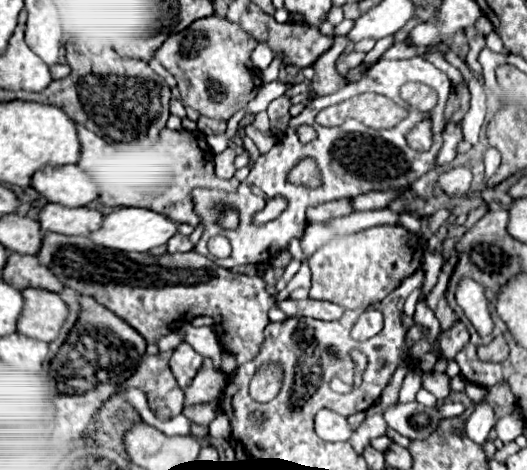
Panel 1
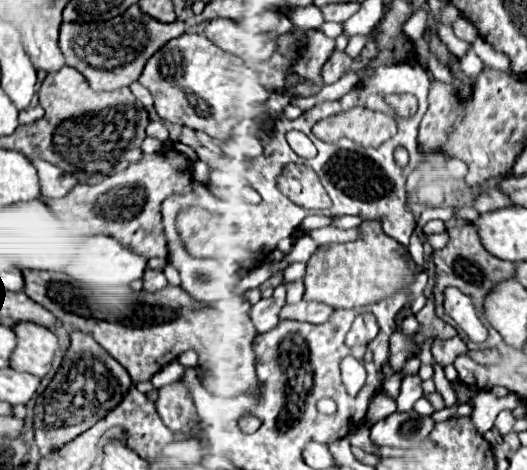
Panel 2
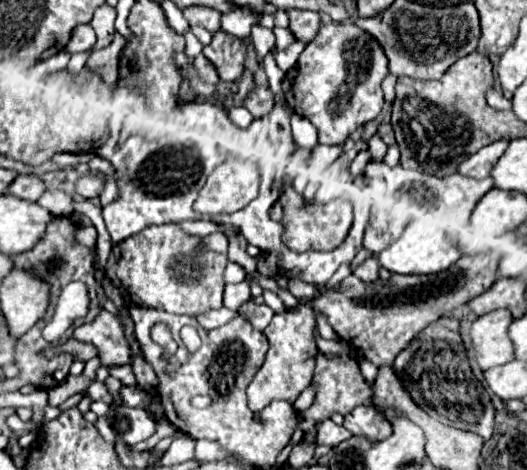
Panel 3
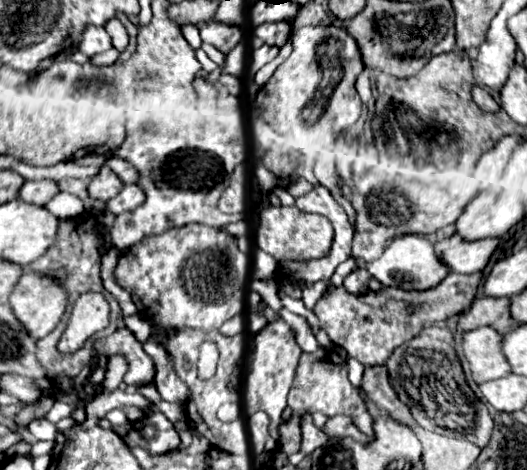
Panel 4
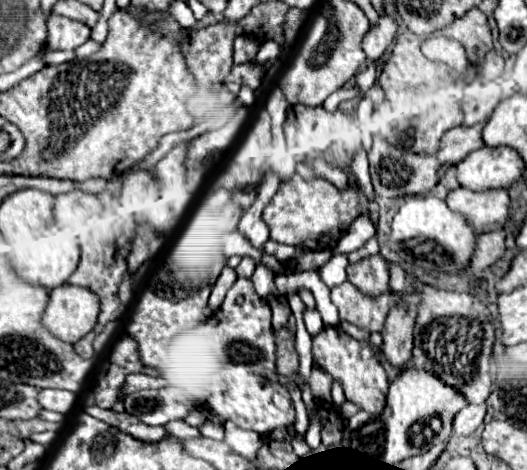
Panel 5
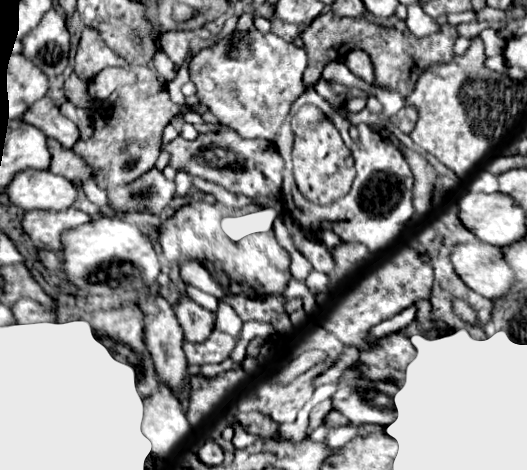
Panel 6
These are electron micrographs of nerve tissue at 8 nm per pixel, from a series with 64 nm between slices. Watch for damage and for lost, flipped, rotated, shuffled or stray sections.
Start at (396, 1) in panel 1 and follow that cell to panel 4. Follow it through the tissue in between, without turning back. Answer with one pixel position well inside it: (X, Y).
(190, 35)

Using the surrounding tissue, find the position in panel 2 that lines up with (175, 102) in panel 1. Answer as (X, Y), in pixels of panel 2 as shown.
(152, 119)

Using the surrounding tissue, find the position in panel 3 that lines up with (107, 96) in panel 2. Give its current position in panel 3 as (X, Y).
(427, 87)

